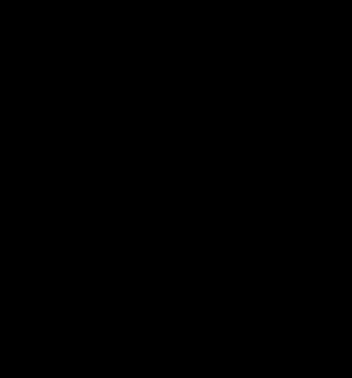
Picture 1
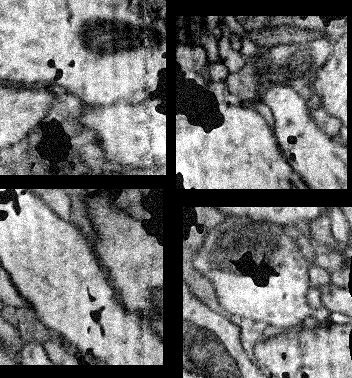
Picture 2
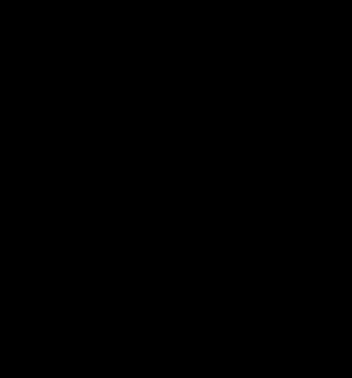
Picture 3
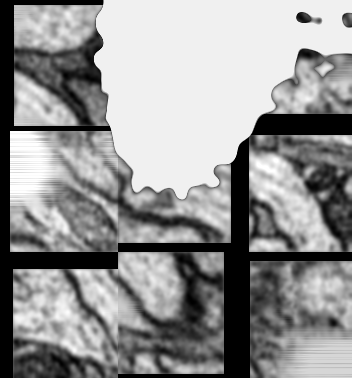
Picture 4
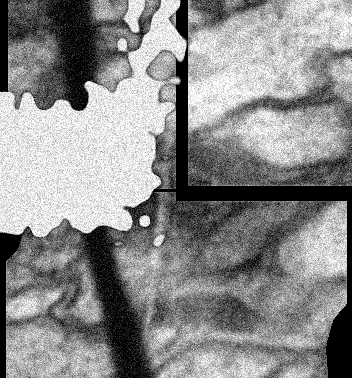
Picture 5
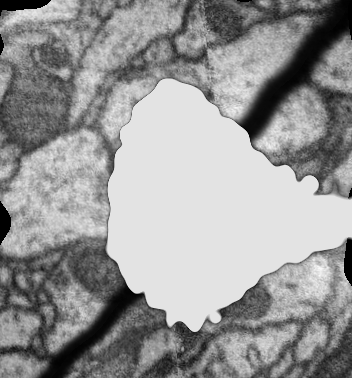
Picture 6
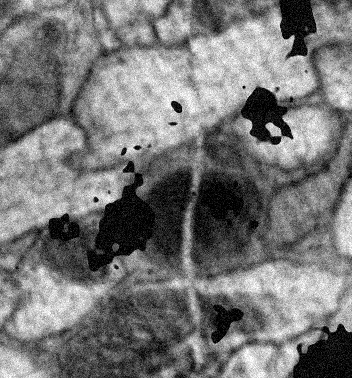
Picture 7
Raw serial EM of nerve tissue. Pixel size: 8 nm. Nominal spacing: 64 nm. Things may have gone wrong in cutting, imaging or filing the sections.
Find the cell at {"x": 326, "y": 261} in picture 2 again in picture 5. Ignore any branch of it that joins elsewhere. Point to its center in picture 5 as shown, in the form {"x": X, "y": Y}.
{"x": 51, "y": 263}

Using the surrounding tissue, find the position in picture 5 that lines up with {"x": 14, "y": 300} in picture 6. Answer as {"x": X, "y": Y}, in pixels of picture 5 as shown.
{"x": 36, "y": 282}

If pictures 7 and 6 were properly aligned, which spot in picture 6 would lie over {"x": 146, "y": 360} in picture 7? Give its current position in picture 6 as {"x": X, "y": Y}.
{"x": 123, "y": 353}

